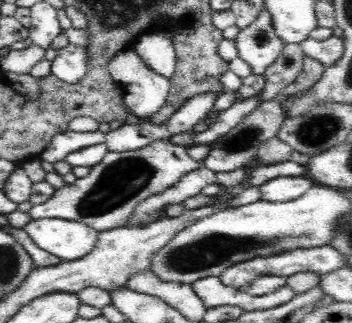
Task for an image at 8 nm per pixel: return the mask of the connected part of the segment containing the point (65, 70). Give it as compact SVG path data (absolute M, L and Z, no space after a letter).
M67 44L59 48L56 57L52 60L51 74L67 84L77 84L87 69L87 53L80 46Z

